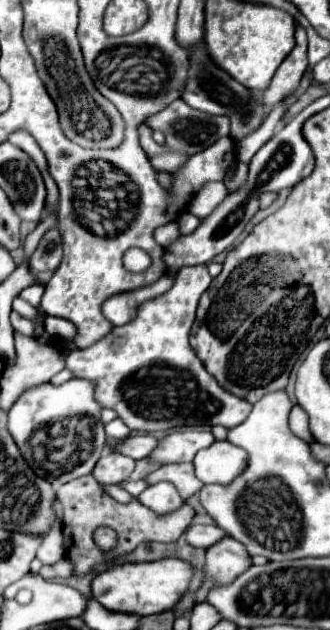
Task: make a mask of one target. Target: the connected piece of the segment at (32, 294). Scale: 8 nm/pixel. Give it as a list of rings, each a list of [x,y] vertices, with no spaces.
[[[38,283],[34,284],[34,286],[28,286],[28,288],[24,288],[24,290],[20,292],[20,296],[22,296],[26,302],[30,302],[34,308],[38,308],[38,306],[40,306],[40,300],[42,300],[44,290],[45,284]]]

